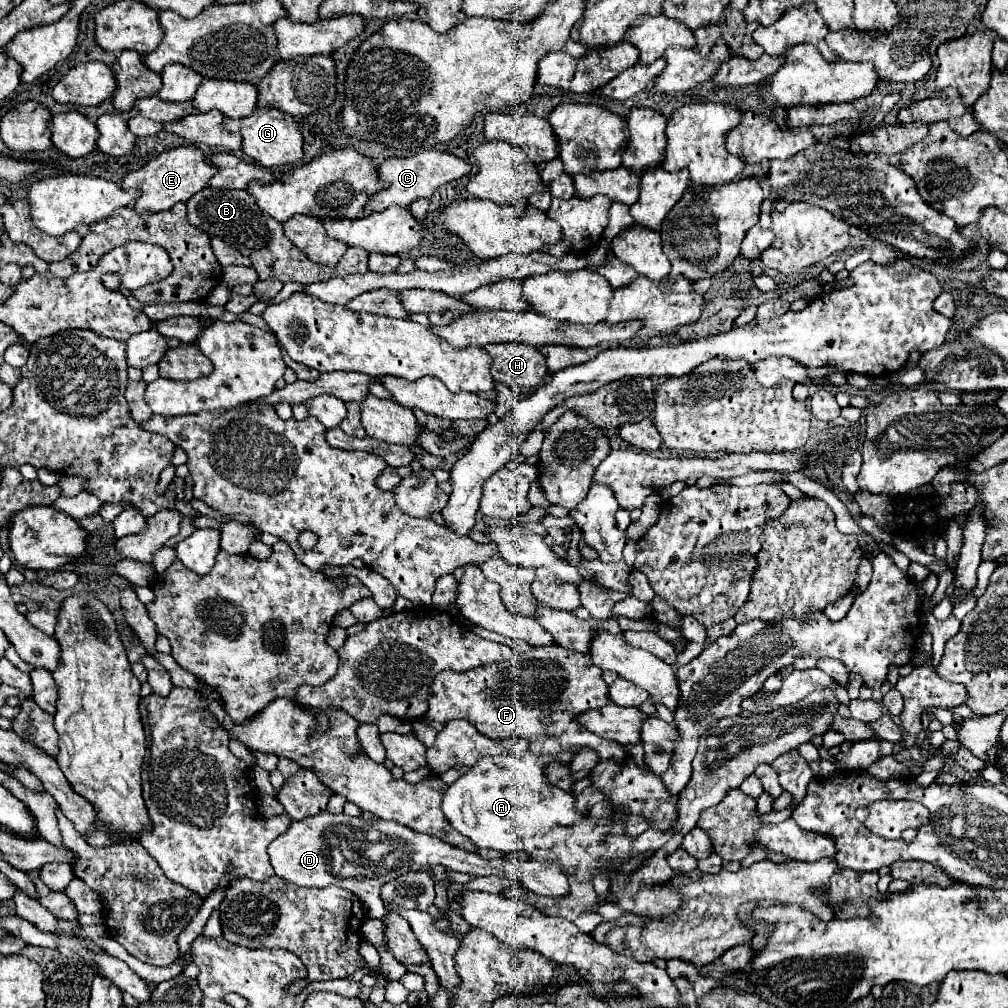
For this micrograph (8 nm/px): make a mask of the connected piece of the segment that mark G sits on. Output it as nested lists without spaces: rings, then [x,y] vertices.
[[[255,107],[255,111],[243,119],[227,119],[225,117],[223,127],[227,127],[227,131],[241,133],[243,153],[253,157],[263,167],[291,165],[303,157],[303,137],[299,133],[297,121],[291,115],[287,115],[275,107]]]

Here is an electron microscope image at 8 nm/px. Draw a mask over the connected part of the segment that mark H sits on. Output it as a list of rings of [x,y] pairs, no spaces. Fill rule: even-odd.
[[[501,343],[485,345],[485,349],[493,357],[491,375],[497,383],[503,383],[511,389],[531,389],[549,377],[547,363],[537,347],[521,343]]]

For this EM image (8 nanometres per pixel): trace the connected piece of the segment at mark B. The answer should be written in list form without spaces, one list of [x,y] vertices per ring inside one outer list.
[[[205,187],[187,201],[187,217],[191,225],[203,229],[211,237],[223,239],[227,245],[235,247],[247,257],[251,255],[251,261],[259,279],[279,279],[281,283],[287,283],[287,281],[315,283],[315,281],[323,281],[323,279],[331,279],[331,277],[339,277],[347,273],[353,275],[353,273],[369,271],[367,267],[369,253],[359,247],[349,247],[347,257],[343,257],[343,261],[339,261],[337,265],[313,263],[303,251],[299,251],[283,235],[279,221],[271,219],[269,215],[263,215],[263,211],[255,207],[255,201],[251,199],[251,195],[247,195],[247,191],[225,191],[225,189]]]

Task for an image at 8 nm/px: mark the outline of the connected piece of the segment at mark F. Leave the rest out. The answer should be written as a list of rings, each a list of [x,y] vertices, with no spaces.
[[[561,645],[531,647],[515,659],[489,663],[463,673],[439,673],[433,679],[433,687],[429,687],[427,717],[439,723],[467,719],[479,733],[491,739],[525,737],[529,751],[553,759],[561,751],[577,755],[585,747],[591,747],[599,755],[599,761],[613,759],[623,763],[627,757],[625,745],[599,739],[577,721],[581,713],[605,707],[611,701],[609,685],[601,675],[603,671],[591,663],[589,655],[569,651]]]

